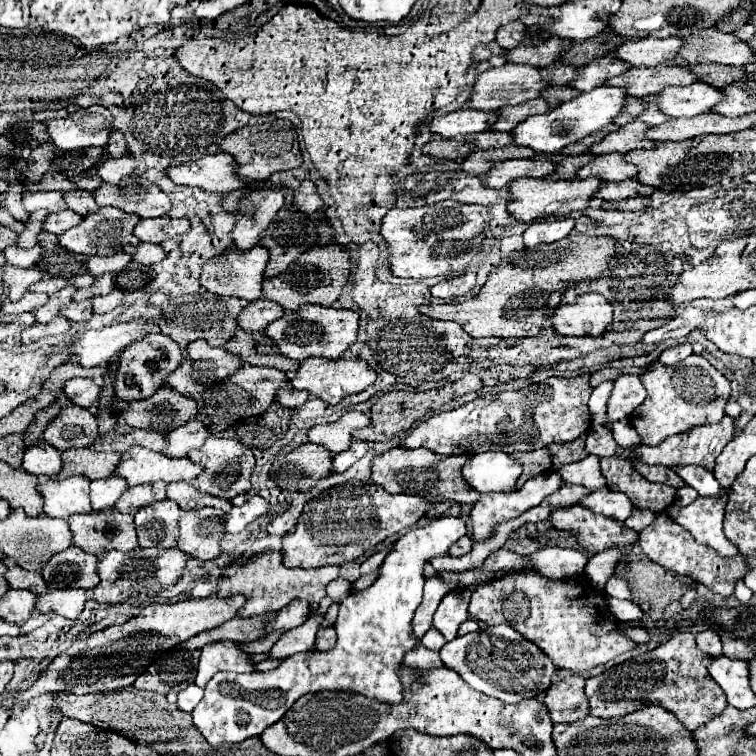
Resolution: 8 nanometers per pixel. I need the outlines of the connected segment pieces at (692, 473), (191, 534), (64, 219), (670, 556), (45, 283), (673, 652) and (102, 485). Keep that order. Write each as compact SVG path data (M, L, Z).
M680 464L680 466L672 466L672 468L674 468L676 474L680 474L680 478L682 478L688 486L692 486L700 496L720 498L720 494L724 492L724 490L720 488L720 484L716 482L714 474L708 472L708 470L704 470L704 468L700 468L700 466L684 466L684 464Z
M204 508L190 510L180 516L178 548L198 560L214 560L220 556L220 528L224 514L220 510Z
M62 210L62 212L56 212L56 214L48 214L48 218L44 222L44 230L52 232L52 234L62 234L68 228L76 226L80 222L80 218L82 216L72 212L72 210Z
M660 512L656 516L656 520L644 528L640 532L640 540L638 540L642 552L656 564L664 566L666 570L680 574L680 576L690 576L694 582L704 584L708 590L712 590L714 594L720 594L724 598L734 594L734 584L736 580L744 578L748 568L748 562L742 554L738 554L734 560L724 560L714 548L710 546L702 546L698 544L692 534L688 530L684 530L680 524L676 524L666 512Z
M44 278L44 280L36 282L36 284L32 284L28 290L32 290L32 292L46 292L50 296L52 292L56 292L56 290L60 290L64 286L68 286L68 282L64 278Z
M674 632L672 640L658 646L656 650L588 678L584 692L590 704L590 714L598 718L616 718L640 710L652 702L670 710L684 728L696 730L720 714L720 710L726 706L724 692L720 686L716 686L706 670L708 658L710 656L698 650L694 634Z
M114 474L104 478L104 480L92 482L90 484L92 510L100 512L100 510L106 510L106 508L112 508L126 488L128 488L128 484L122 478L116 478Z

